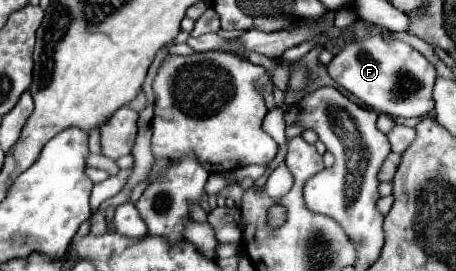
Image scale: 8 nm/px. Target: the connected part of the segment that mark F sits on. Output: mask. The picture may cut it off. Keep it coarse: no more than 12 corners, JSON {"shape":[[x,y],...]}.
{"shape":[[380,26],[326,70],[376,112],[424,118],[436,68]]}

